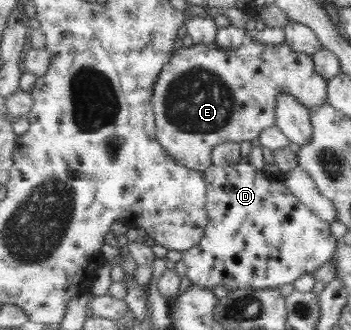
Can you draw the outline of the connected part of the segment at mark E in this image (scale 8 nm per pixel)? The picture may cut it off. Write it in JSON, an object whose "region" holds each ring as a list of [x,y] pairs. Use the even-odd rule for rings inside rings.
{"region":[[[249,39],[234,49],[224,49],[216,41],[212,44],[193,43],[189,47],[181,46],[175,50],[155,87],[153,106],[157,138],[177,163],[204,172],[212,166],[214,149],[218,146],[228,142],[259,140],[268,128],[276,127],[281,95],[289,95],[298,100],[312,114],[312,111],[328,103],[328,90],[329,80],[316,71],[313,56],[294,50],[285,42],[272,45]]]}

